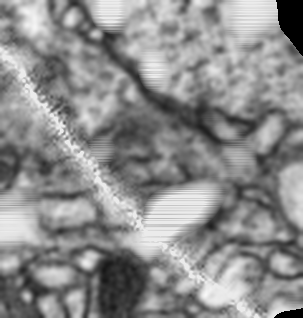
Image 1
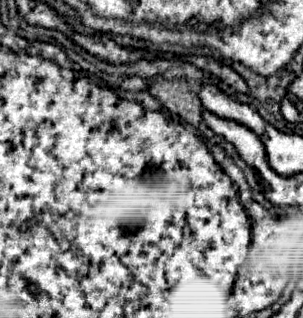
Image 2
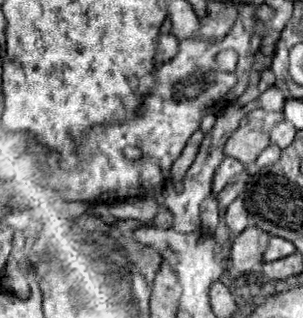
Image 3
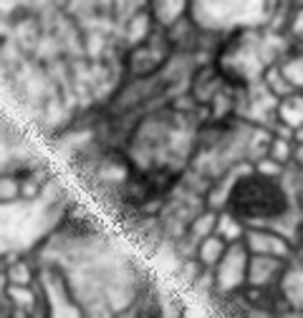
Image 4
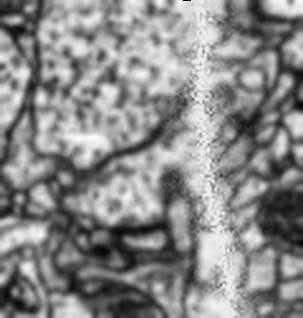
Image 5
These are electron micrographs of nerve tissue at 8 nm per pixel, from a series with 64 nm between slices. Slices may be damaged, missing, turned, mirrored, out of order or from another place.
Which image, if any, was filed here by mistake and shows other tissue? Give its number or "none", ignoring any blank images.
2

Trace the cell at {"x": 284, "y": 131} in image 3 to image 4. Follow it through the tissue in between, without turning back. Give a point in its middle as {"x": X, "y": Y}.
{"x": 280, "y": 151}

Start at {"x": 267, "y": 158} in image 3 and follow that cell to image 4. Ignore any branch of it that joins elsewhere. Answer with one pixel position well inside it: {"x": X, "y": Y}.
{"x": 268, "y": 169}

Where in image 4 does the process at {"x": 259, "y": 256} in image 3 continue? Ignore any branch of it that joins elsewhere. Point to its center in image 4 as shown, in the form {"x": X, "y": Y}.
{"x": 231, "y": 269}

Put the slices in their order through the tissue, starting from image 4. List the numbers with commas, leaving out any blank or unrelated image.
4, 1, 5, 3

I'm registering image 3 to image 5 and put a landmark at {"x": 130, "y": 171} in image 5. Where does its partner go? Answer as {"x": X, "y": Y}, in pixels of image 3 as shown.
{"x": 103, "y": 141}

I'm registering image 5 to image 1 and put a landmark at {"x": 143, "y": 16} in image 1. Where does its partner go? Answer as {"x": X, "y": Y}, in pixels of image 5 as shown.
{"x": 60, "y": 128}

